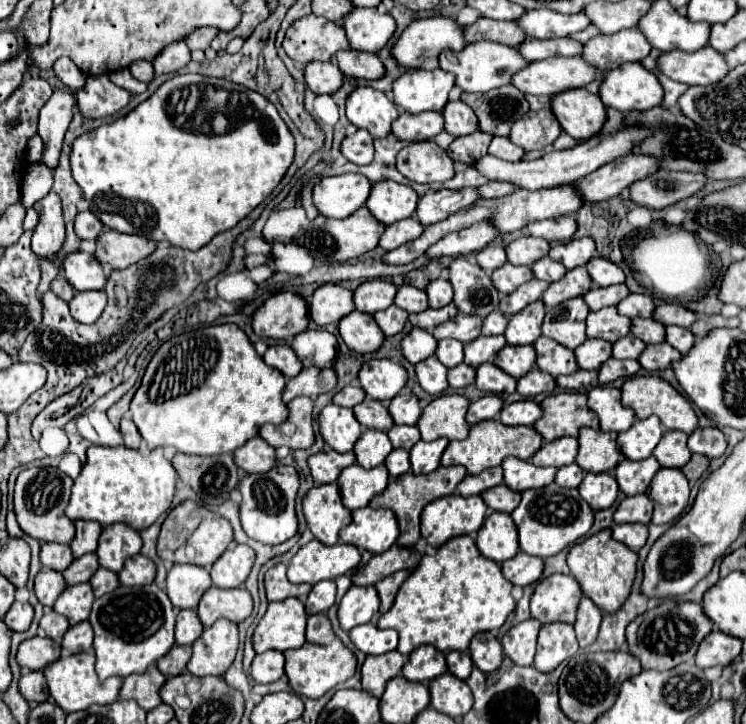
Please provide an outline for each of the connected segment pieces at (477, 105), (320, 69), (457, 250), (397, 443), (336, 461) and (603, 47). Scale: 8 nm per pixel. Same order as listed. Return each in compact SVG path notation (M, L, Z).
M506 85L484 95L476 93L462 93L460 97L480 121L480 131L490 135L510 135L512 123L528 113L528 101L522 91L514 85Z
M312 61L304 69L306 85L316 93L316 95L332 95L342 87L344 75L336 67L334 61Z
M476 223L474 227L462 229L456 235L450 233L444 239L440 239L438 243L434 243L426 255L430 259L436 257L462 257L462 255L470 255L470 253L478 253L480 249L484 249L494 237L498 235L498 231L490 225L490 223Z
M394 425L388 431L388 437L390 437L390 441L392 441L394 447L410 451L414 447L414 443L420 441L420 431L414 425L412 427L408 427L408 425Z
M322 451L308 459L308 465L312 469L312 477L316 485L322 483L334 483L342 469L356 463L354 451L348 453L336 453L336 451Z
M624 29L614 35L598 35L584 45L584 61L592 63L600 71L608 73L626 61L642 61L650 53L652 45L644 39L644 33L634 29Z

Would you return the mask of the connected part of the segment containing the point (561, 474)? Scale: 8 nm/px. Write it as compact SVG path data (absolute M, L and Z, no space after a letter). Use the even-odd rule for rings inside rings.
M572 463L568 467L560 467L558 473L556 473L556 483L560 483L560 487L570 487L570 489L576 489L584 479L584 471Z

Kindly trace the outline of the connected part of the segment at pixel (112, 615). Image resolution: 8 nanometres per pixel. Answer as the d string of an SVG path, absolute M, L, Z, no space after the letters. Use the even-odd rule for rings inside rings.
M154 583L144 587L124 587L106 593L94 601L90 613L90 625L94 629L94 651L96 651L96 673L100 679L112 675L128 677L132 673L146 671L148 665L164 657L174 645L174 623L176 609L170 603L166 591Z

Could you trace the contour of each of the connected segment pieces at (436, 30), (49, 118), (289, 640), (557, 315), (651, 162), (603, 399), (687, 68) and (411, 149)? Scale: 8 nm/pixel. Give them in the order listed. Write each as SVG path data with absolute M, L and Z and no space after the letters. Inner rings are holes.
M430 17L412 21L396 41L394 59L410 69L422 67L428 57L438 57L444 49L462 51L466 47L464 27L450 17Z
M54 91L48 103L40 109L38 135L44 141L40 163L44 163L50 169L56 169L58 165L64 133L72 121L72 107L74 107L74 95L70 91Z
M296 597L270 603L252 635L254 651L264 653L268 649L286 651L302 647L306 641L306 619L308 615L304 611L304 603Z
M582 297L568 299L558 307L552 307L546 311L546 317L542 323L542 335L552 337L554 341L558 341L568 349L576 349L588 339L586 337L588 313L590 309Z
M630 153L580 179L576 187L586 201L606 201L610 197L620 195L632 183L648 177L658 169L660 169L660 159L654 159L652 155Z
M600 385L590 389L588 393L588 407L600 417L602 431L616 431L622 433L636 421L632 409L624 407L620 401L620 389L610 385Z
M704 47L702 51L696 53L684 51L662 53L662 57L658 59L658 67L670 79L686 85L718 83L730 71L724 55L714 51L712 47Z
M432 141L406 145L396 157L398 171L416 183L434 183L454 177L454 163L448 153Z

